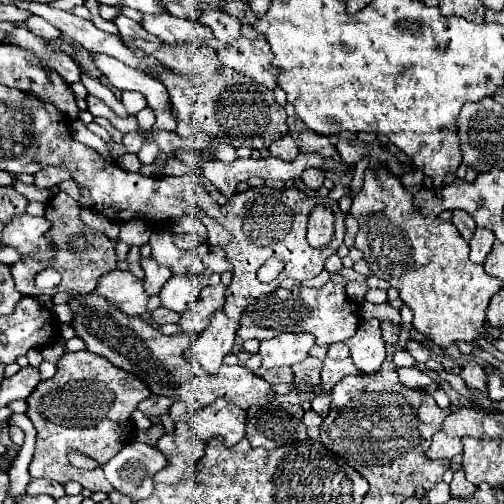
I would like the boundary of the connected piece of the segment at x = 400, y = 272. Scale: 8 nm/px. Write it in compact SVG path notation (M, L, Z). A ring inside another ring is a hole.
M379 166L377 170L365 170L363 188L353 196L349 216L359 222L355 246L363 252L363 260L369 264L375 276L387 280L393 288L399 290L399 298L415 314L415 330L427 334L439 348L447 348L455 340L473 342L479 334L485 332L485 310L493 294L497 294L503 284L495 276L485 274L483 266L469 260L469 244L461 238L449 220L441 220L439 216L423 216L419 210L415 210L413 194L407 192L401 180L397 180L385 166Z

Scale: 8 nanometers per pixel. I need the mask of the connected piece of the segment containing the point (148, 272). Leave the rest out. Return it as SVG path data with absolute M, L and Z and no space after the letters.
M141 258L141 268L145 272L143 284L147 286L147 294L159 294L159 290L163 288L163 284L171 278L171 270L159 262L155 262L153 258Z

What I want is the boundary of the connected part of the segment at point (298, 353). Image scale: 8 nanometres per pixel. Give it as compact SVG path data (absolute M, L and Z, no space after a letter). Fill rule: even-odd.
M283 332L275 338L261 340L259 354L263 356L263 368L273 366L293 366L309 356L311 346L315 344L315 336L311 334L293 334Z

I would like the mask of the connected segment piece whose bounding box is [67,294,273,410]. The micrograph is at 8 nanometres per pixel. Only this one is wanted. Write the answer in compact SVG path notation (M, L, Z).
M71 294L67 306L73 310L71 328L75 330L75 336L87 344L87 350L107 358L113 366L135 374L147 384L153 394L177 396L179 400L199 406L209 406L217 398L225 398L245 410L257 404L265 406L269 402L269 396L273 394L269 390L269 384L245 366L223 364L221 372L213 376L209 376L201 366L199 374L197 370L189 370L191 364L185 358L185 350L189 346L187 334L165 336L143 318L129 318L127 314L119 312L107 298L99 294Z

